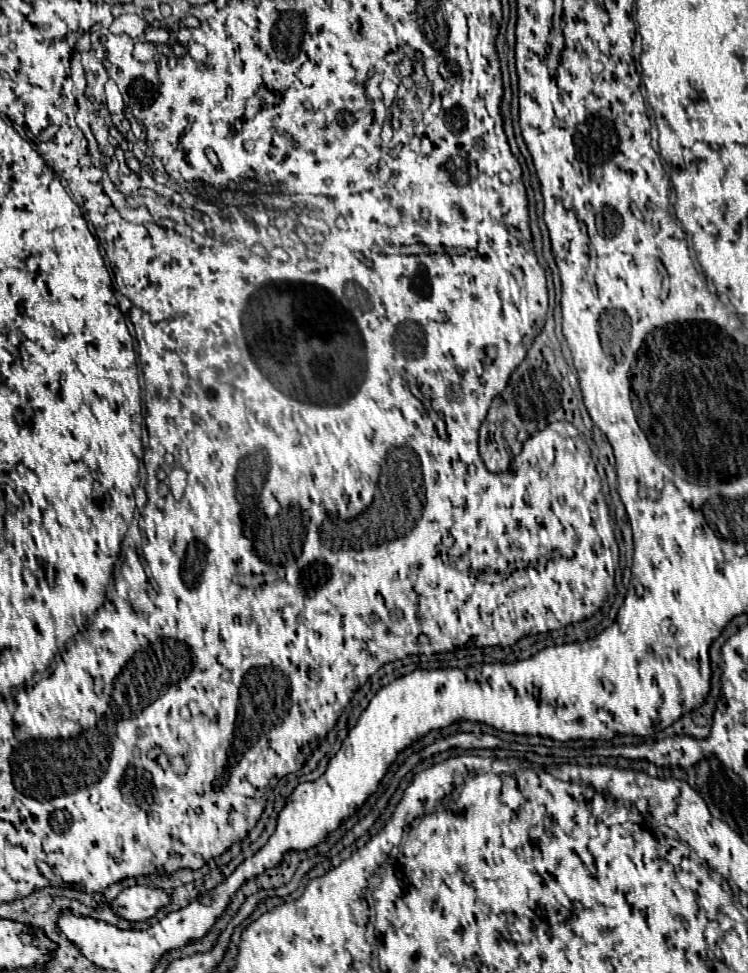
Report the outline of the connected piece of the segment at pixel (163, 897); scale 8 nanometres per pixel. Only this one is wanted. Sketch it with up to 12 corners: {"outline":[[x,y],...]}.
{"outline":[[161,887],[123,889],[111,907],[127,921],[145,921],[171,895]]}

